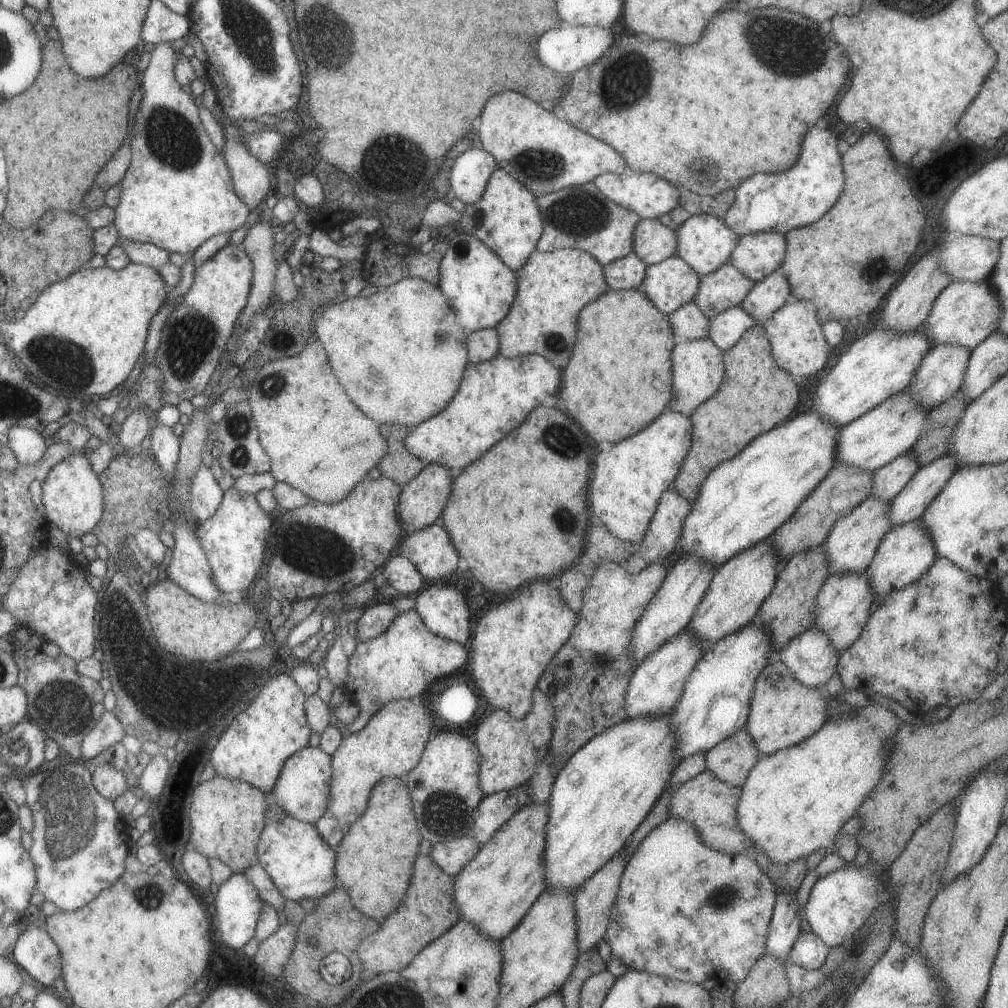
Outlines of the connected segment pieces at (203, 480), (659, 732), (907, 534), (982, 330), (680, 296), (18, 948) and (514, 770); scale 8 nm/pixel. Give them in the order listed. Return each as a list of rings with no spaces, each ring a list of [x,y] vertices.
[[[199,467],[190,486],[190,505],[195,518],[201,522],[211,518],[221,502],[222,494],[209,468]]]
[[[669,713],[652,717],[626,718],[591,737],[567,759],[556,774],[548,798],[544,879],[546,889],[561,889],[573,894],[598,868],[623,849],[630,834],[639,826],[655,801],[669,784],[680,760],[674,753],[676,736]]]
[[[920,517],[892,526],[883,535],[871,562],[866,568],[876,602],[893,589],[903,588],[905,585],[916,581],[920,574],[923,574],[923,571],[931,566],[936,556],[934,542]]]
[[[953,280],[936,296],[921,330],[928,336],[932,346],[939,343],[952,344],[971,350],[998,330],[1001,315],[1002,308],[998,296],[987,280],[979,282]]]
[[[671,256],[646,266],[641,291],[664,315],[694,300],[700,276],[682,259]]]
[[[33,924],[26,926],[19,938],[16,938],[10,958],[45,989],[54,990],[53,981],[58,977],[62,980],[62,962],[59,949],[53,939],[39,926],[33,926]]]
[[[537,687],[533,689],[531,702],[529,712],[522,719],[513,718],[504,710],[494,709],[475,728],[472,740],[480,754],[479,788],[484,795],[527,783],[548,756],[555,720],[554,708],[546,694]]]

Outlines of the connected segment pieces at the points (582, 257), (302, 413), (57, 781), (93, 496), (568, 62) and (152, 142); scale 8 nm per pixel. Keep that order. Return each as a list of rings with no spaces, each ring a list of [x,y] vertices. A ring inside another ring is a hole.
[[[563,249],[550,253],[535,250],[528,256],[527,262],[515,272],[515,300],[507,316],[495,328],[498,334],[498,354],[510,359],[523,355],[541,355],[555,368],[562,370],[567,366],[567,360],[575,344],[575,332],[577,332],[575,322],[577,322],[579,310],[609,290],[602,265],[587,251],[579,249]]]
[[[309,339],[308,343],[303,347],[303,350],[295,356],[289,358],[272,360],[265,363],[255,374],[255,377],[249,378],[249,382],[246,384],[248,396],[248,402],[250,410],[252,411],[253,418],[258,428],[258,440],[262,444],[265,450],[265,454],[270,460],[270,473],[276,478],[277,481],[283,481],[284,483],[294,486],[299,489],[309,500],[325,503],[326,505],[331,503],[338,503],[341,499],[344,499],[354,486],[366,476],[367,471],[371,470],[376,464],[387,454],[388,448],[385,439],[377,432],[377,426],[345,396],[343,388],[339,386],[337,377],[327,360],[327,355],[323,345],[317,339]]]
[[[75,762],[59,769],[31,773],[21,779],[25,790],[25,805],[31,810],[32,844],[28,855],[34,864],[36,889],[59,911],[74,911],[109,888],[127,870],[123,866],[132,851],[129,827],[115,810],[112,800],[102,797],[92,785],[90,769]]]
[[[75,452],[54,464],[41,481],[42,504],[44,505],[44,516],[51,525],[57,526],[65,536],[81,538],[87,532],[93,532],[95,525],[101,518],[104,507],[104,494],[101,483],[96,473],[85,457],[85,452]]]
[[[565,25],[557,30],[547,30],[537,40],[537,56],[539,62],[548,66],[553,72],[569,76],[575,70],[593,64],[611,46],[611,38],[611,31],[600,26]]]
[[[170,42],[156,44],[153,50],[150,51],[148,66],[140,73],[138,84],[141,84],[143,96],[134,114],[133,123],[130,128],[130,130],[133,130],[133,136],[131,136],[131,160],[127,167],[127,172],[119,182],[119,204],[114,208],[114,221],[112,223],[115,225],[115,228],[120,234],[120,238],[123,240],[129,240],[135,243],[149,243],[169,253],[178,252],[184,256],[190,252],[193,253],[200,244],[203,244],[207,238],[211,238],[211,236],[215,236],[215,234],[219,234],[220,232],[229,232],[232,234],[234,230],[237,230],[237,228],[247,222],[247,214],[249,214],[250,208],[239,198],[239,195],[235,192],[235,189],[233,189],[231,175],[225,164],[225,159],[204,131],[198,115],[198,108],[195,107],[192,96],[189,96],[177,80],[175,80],[174,66],[177,59],[175,50],[171,48]]]

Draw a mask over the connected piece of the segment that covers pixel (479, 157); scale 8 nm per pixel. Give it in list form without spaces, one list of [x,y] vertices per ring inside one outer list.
[[[472,147],[455,158],[450,169],[451,195],[468,205],[480,199],[487,179],[497,169],[496,160],[485,149]]]

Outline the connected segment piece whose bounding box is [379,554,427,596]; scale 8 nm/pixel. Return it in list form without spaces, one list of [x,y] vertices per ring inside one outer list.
[[[391,555],[379,572],[387,577],[387,584],[402,595],[415,594],[421,590],[421,584],[427,580],[421,573],[401,555]]]

